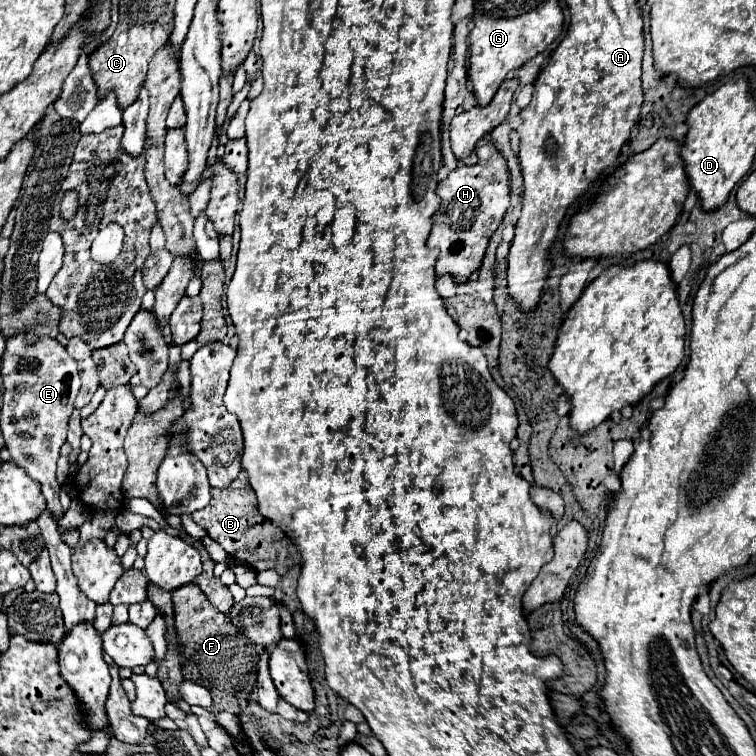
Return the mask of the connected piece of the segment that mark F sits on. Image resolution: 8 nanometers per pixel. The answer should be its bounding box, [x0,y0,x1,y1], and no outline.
[173,585,257,715]

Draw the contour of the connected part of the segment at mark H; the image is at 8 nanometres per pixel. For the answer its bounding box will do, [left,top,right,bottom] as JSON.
[427,139,509,283]

